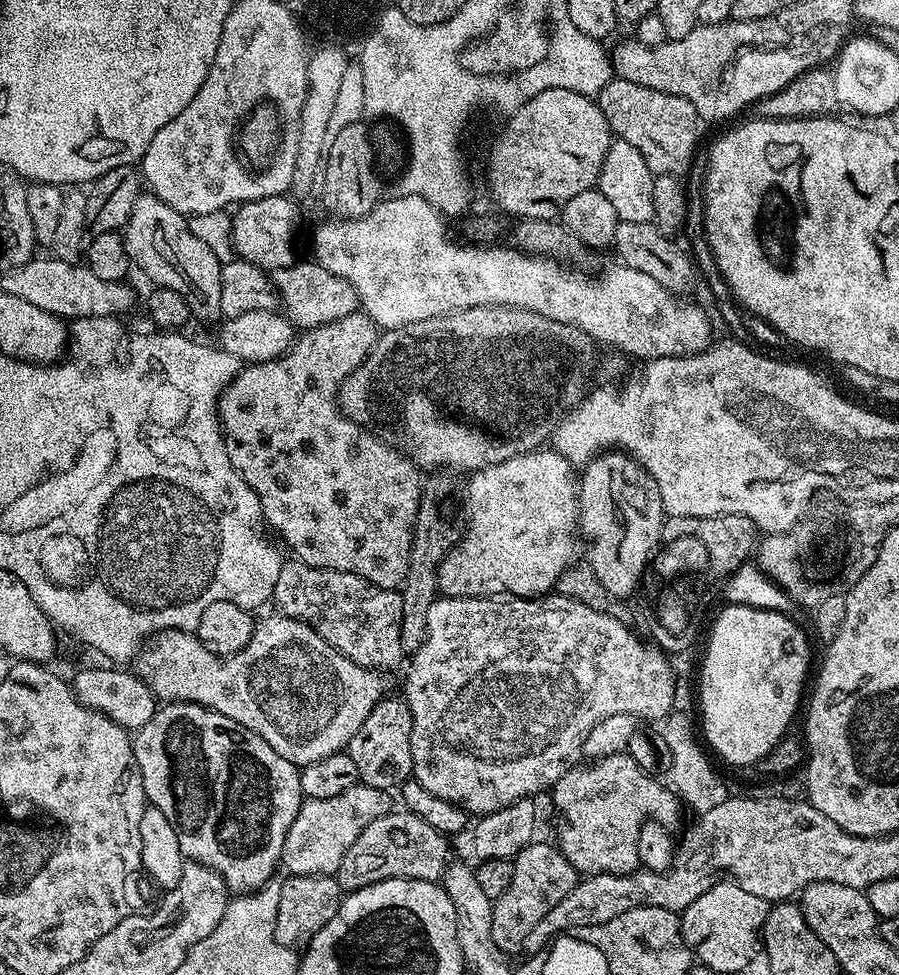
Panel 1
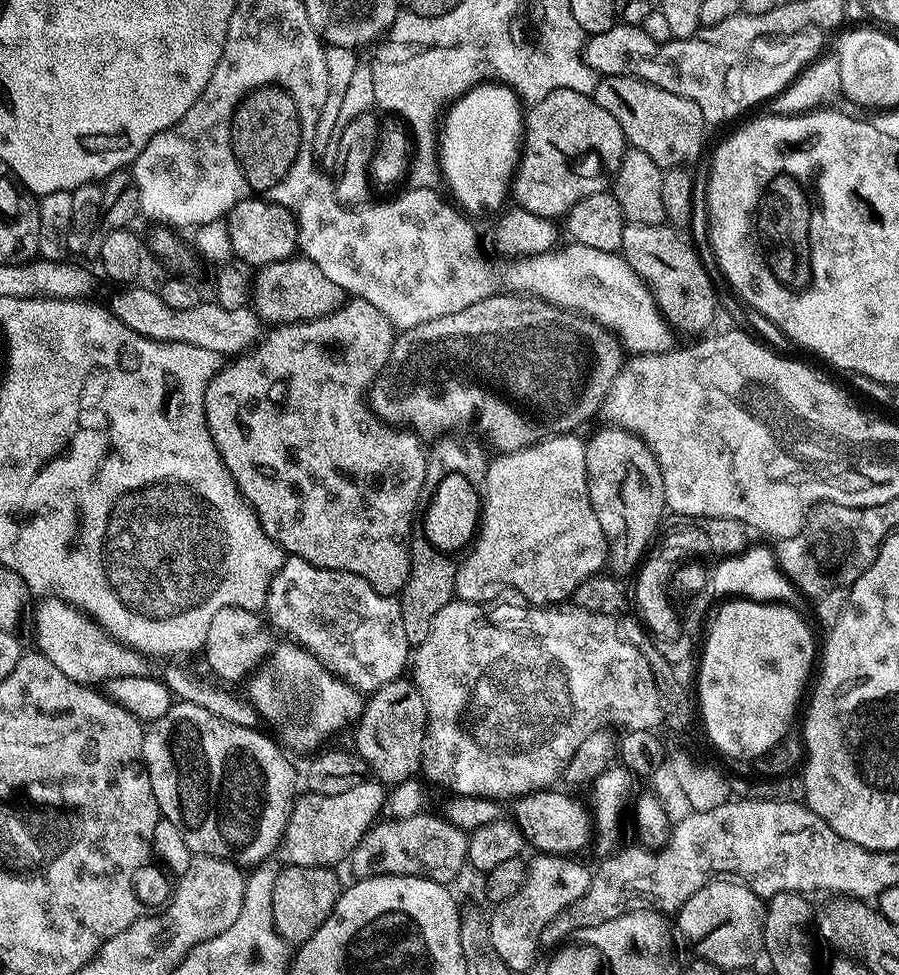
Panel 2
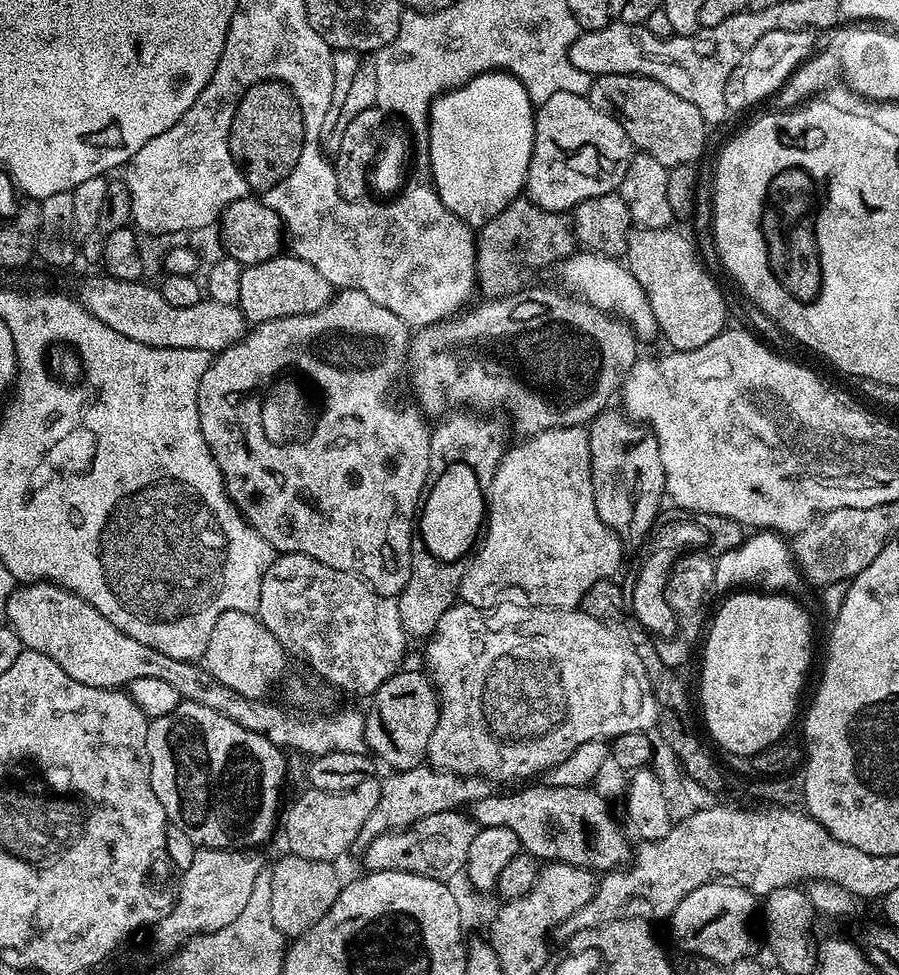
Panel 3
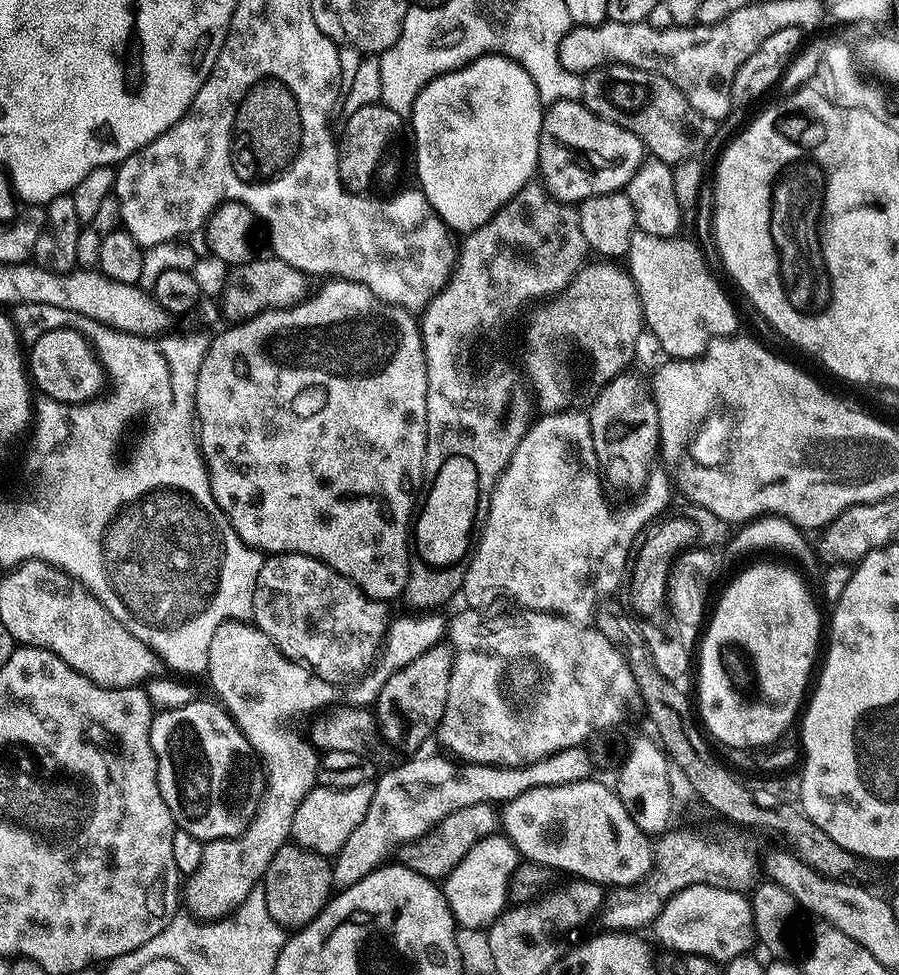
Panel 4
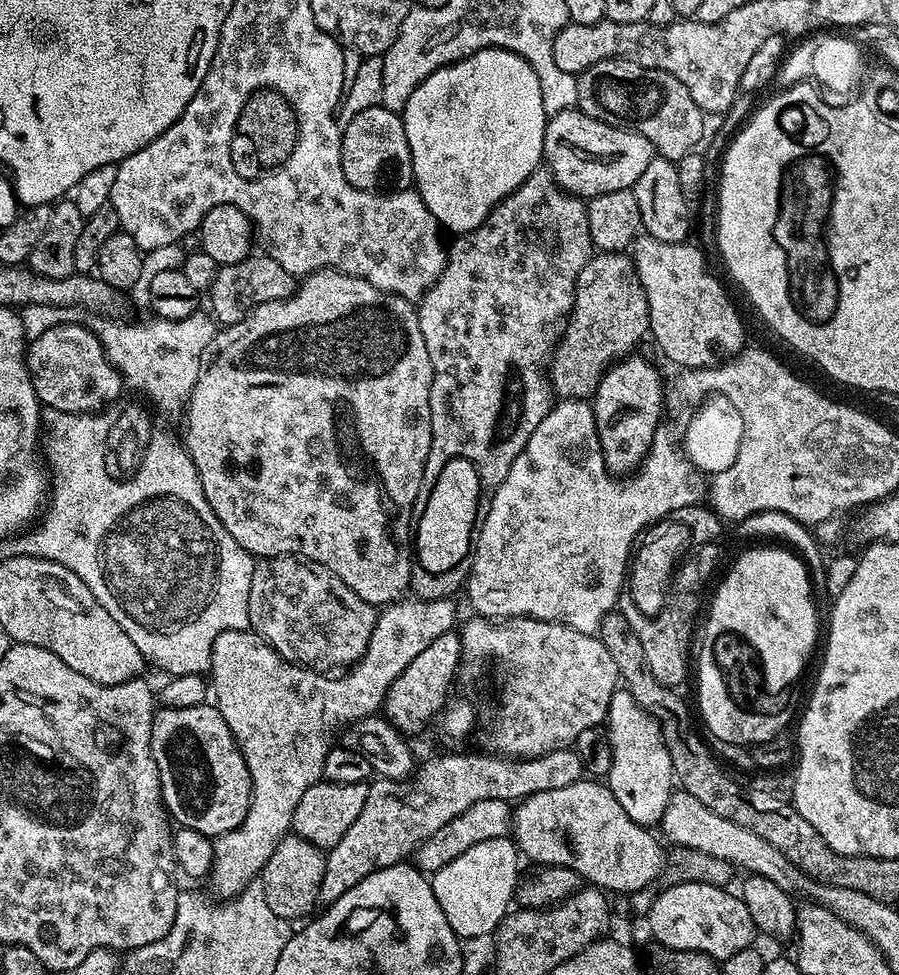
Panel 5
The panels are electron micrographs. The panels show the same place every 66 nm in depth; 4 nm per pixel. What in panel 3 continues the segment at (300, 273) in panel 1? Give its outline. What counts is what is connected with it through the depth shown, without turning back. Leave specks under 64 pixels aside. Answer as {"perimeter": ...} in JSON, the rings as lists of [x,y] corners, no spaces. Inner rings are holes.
{"perimeter":[[[281,254],[261,264],[249,264],[241,271],[238,307],[245,321],[255,326],[267,320],[314,314],[329,304],[333,295],[332,284],[326,282],[310,262],[291,254]]]}

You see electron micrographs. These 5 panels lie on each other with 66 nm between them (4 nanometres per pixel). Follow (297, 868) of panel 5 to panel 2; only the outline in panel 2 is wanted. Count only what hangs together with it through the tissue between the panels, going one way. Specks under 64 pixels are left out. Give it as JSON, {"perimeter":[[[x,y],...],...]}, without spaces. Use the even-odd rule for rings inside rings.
{"perimeter":[[[289,864],[281,867],[278,878],[274,878],[272,891],[274,926],[276,933],[289,946],[304,944],[312,937],[314,930],[318,930],[318,926],[322,926],[326,918],[330,918],[342,891],[342,883],[340,884],[334,873],[332,868]]]}

